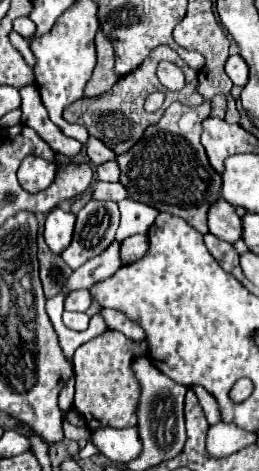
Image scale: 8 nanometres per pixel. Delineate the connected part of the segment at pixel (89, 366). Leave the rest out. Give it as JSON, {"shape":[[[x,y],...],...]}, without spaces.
{"shape":[[[108,329],[98,337],[90,339],[88,343],[80,345],[74,355],[74,375],[76,375],[76,395],[74,395],[74,409],[86,417],[88,429],[98,429],[104,425],[110,427],[134,427],[136,423],[136,399],[138,399],[138,385],[132,377],[130,363],[138,355],[146,355],[148,345],[146,341],[134,343],[126,339],[120,331]]]}

